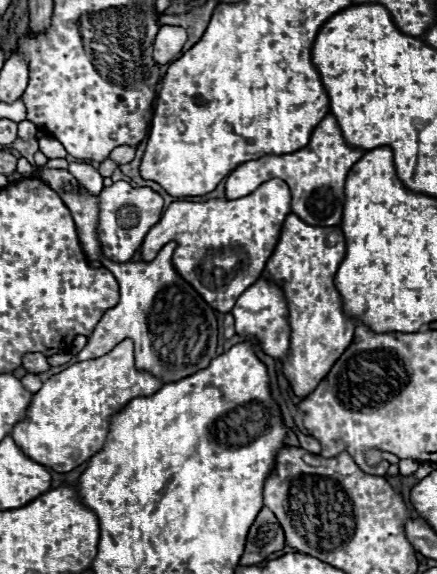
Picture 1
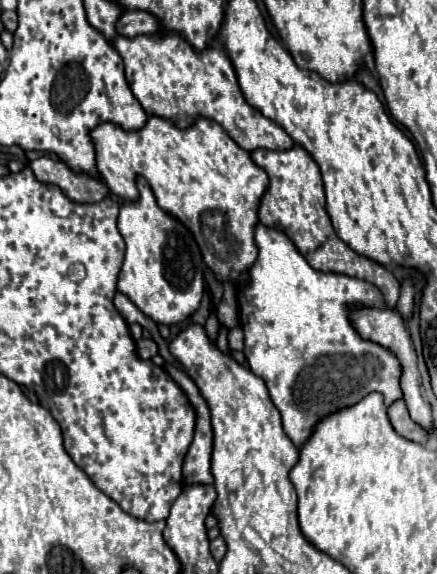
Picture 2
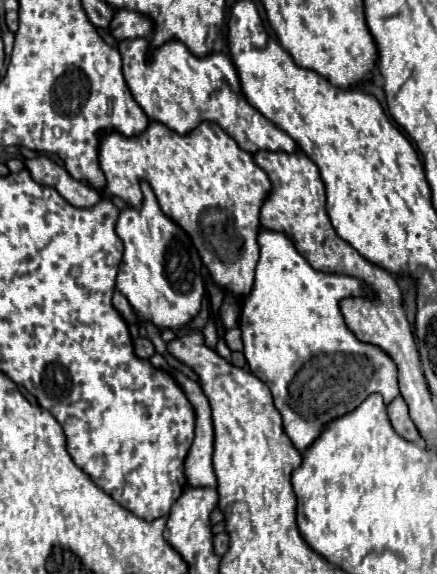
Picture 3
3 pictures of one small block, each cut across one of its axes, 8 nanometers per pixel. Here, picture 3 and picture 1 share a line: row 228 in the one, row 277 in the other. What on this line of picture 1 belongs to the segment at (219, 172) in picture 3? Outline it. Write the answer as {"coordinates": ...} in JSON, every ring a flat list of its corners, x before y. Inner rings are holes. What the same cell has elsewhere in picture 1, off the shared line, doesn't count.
{"coordinates":[[272,178,252,194,236,200,212,198,206,202,172,202,160,222,146,234,140,248,142,260,154,260,162,250,162,244,178,240,178,248,174,250,174,268,178,268,182,278,190,280,190,284,202,292,202,298,214,310,226,314,234,308,238,296,262,276,262,270,278,242,280,228,290,214,290,202,290,188,280,178],[218,256,234,256,236,264,232,268,216,268,212,260]]}

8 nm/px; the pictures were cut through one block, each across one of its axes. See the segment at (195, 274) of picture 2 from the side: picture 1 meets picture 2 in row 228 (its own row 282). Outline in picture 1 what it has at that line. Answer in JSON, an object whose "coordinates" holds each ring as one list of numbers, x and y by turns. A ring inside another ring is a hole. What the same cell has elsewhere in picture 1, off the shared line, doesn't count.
{"coordinates":[[168,242,152,262,130,260,120,264,107,258,100,259,102,266,106,266,120,284,120,302,102,316,88,338,88,346,76,354,78,362,104,356,124,338,130,338,134,340,138,370,162,378,164,384,192,376,210,364,216,356,218,322,214,310,172,266,176,246,176,242]]}

